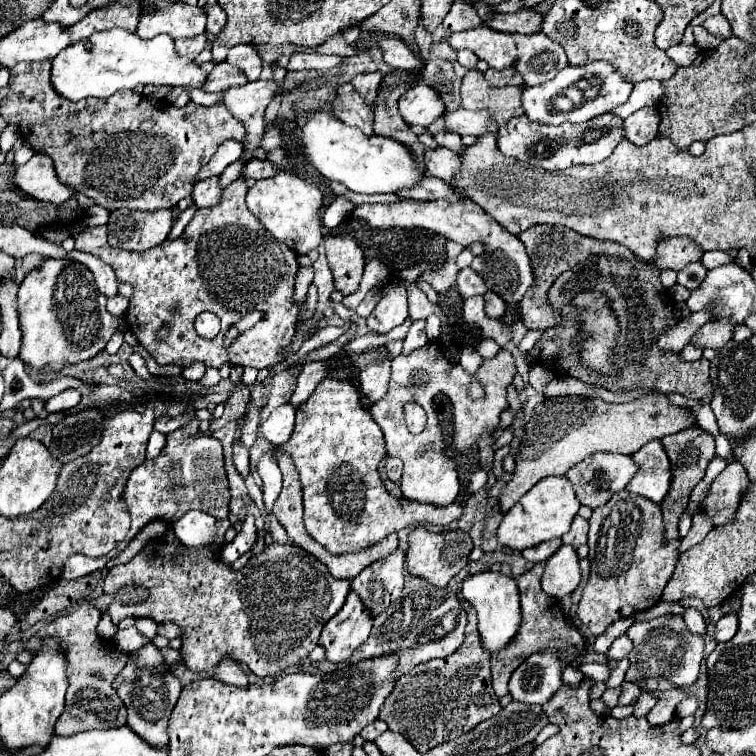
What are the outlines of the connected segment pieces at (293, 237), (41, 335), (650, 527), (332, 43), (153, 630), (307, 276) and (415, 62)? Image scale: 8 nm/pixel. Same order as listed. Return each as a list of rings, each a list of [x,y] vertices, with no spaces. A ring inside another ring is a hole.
[[[286,171],[268,179],[257,180],[247,192],[249,210],[261,220],[261,224],[295,254],[307,254],[323,244],[319,210],[323,206],[323,194],[313,183]]]
[[[43,258],[39,266],[35,266],[23,278],[17,294],[17,310],[19,310],[21,332],[23,332],[19,358],[25,364],[29,364],[33,370],[57,372],[65,366],[97,356],[107,346],[107,342],[111,340],[111,336],[117,332],[117,326],[119,326],[119,318],[109,314],[105,304],[107,304],[107,298],[103,298],[103,294],[95,290],[95,282],[87,266],[67,258]]]
[[[627,490],[613,494],[605,506],[595,508],[589,524],[591,580],[583,590],[577,614],[591,634],[601,636],[613,622],[647,610],[661,600],[679,560],[679,538],[665,540],[659,504]]]
[[[335,34],[327,42],[323,42],[321,46],[317,46],[315,52],[319,52],[319,54],[337,54],[337,56],[355,56],[357,48],[353,48],[351,44],[347,44],[341,34]]]
[[[137,620],[135,626],[147,638],[155,638],[155,634],[157,634],[157,622],[153,622],[153,620]]]
[[[301,268],[295,278],[295,290],[293,290],[293,304],[301,306],[305,302],[307,290],[313,282],[313,268]]]
[[[377,38],[377,46],[383,50],[383,58],[391,68],[405,68],[405,70],[423,68],[423,60],[415,56],[415,52],[403,40]]]

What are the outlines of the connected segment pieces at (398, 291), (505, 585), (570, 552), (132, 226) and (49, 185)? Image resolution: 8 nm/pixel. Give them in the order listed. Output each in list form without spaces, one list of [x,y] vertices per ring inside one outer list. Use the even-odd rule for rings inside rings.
[[[387,286],[381,294],[379,304],[367,318],[367,326],[371,332],[387,334],[395,326],[403,324],[407,318],[407,292],[403,286]]]
[[[479,572],[471,576],[471,580],[463,582],[461,594],[477,610],[479,636],[481,636],[483,648],[491,656],[495,656],[517,636],[521,626],[521,604],[519,604],[519,590],[517,590],[515,578],[503,576],[501,572]]]
[[[561,546],[549,560],[541,578],[543,590],[553,598],[571,594],[581,582],[579,556],[573,546]]]
[[[117,208],[111,212],[107,228],[109,228],[109,244],[113,248],[123,250],[149,250],[165,242],[167,234],[173,226],[171,210],[157,210],[155,214]]]
[[[35,154],[27,164],[17,166],[15,184],[25,194],[53,204],[63,204],[77,194],[75,188],[59,182],[53,160],[47,154]]]

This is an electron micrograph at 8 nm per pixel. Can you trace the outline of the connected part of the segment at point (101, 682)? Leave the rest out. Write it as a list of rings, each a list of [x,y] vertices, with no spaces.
[[[81,604],[73,612],[57,616],[53,622],[49,622],[37,634],[33,634],[25,644],[25,650],[29,650],[31,654],[37,654],[43,638],[53,636],[61,642],[61,648],[65,652],[69,690],[67,690],[65,712],[61,714],[55,726],[57,736],[71,736],[71,734],[91,730],[91,728],[115,728],[115,726],[125,724],[127,710],[121,698],[117,696],[115,688],[111,686],[111,682],[127,664],[129,654],[117,650],[115,644],[99,638],[95,632],[97,622],[99,622],[99,610],[91,604]]]

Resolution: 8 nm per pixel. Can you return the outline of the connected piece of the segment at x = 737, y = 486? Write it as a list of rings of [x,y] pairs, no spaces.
[[[731,462],[711,484],[709,496],[703,502],[703,510],[713,518],[715,526],[725,526],[735,522],[737,508],[745,490],[751,486],[747,472],[741,462]]]

